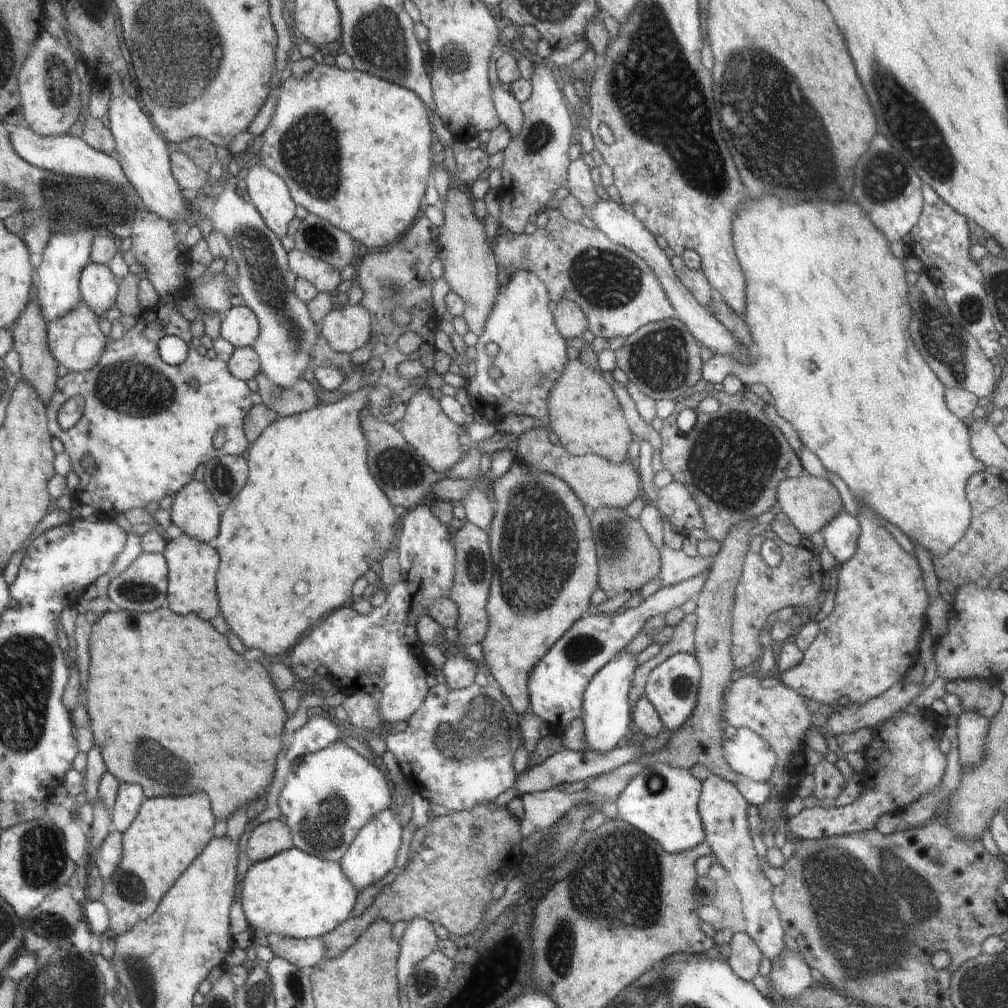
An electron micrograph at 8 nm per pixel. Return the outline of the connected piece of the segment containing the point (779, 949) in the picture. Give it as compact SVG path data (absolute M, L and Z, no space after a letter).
M712 773L702 781L699 813L706 830L706 842L711 846L711 855L727 870L742 898L742 914L746 921L744 930L757 942L764 956L773 962L786 949L786 929L779 909L774 908L775 902L772 902L772 883L763 873L763 864L752 842L753 837L749 830L750 812L751 806L734 782Z

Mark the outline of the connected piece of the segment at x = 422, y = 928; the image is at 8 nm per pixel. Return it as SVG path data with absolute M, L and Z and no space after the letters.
M414 917L407 922L406 932L401 937L399 956L399 983L404 989L413 968L429 954L438 951L439 938L434 933L432 923L423 918Z

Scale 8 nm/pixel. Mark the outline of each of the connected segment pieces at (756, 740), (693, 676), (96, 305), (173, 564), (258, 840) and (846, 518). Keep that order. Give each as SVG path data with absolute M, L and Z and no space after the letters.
M740 727L732 740L723 742L723 753L734 773L767 782L776 770L776 750L749 728Z
M676 653L656 666L654 672L646 680L647 686L644 695L655 706L665 728L672 733L684 726L696 710L699 694L698 682L702 682L700 680L700 667L700 662L695 655Z
M91 263L81 278L83 300L96 314L102 315L106 309L115 304L118 285L118 278L111 273L107 265Z
M181 533L177 538L166 542L163 553L167 555L171 570L171 586L168 592L169 597L172 597L172 604L168 608L180 615L186 612L198 612L200 618L208 618L208 620L218 616L220 604L216 598L216 573L221 564L221 558L216 546L212 546L212 542L202 542Z
M282 817L274 818L251 830L246 844L246 854L255 863L283 853L292 846L294 844L291 827Z
M844 511L820 532L824 537L826 548L841 564L856 554L860 531L856 516L853 517Z

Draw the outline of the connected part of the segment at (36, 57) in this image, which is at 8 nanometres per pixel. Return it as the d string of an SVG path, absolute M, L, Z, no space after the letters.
M44 27L41 36L32 45L31 55L24 63L19 76L25 120L38 134L66 135L80 120L82 76L78 76L76 64L78 56L72 52L71 45L62 44L54 34L50 33L50 27Z

